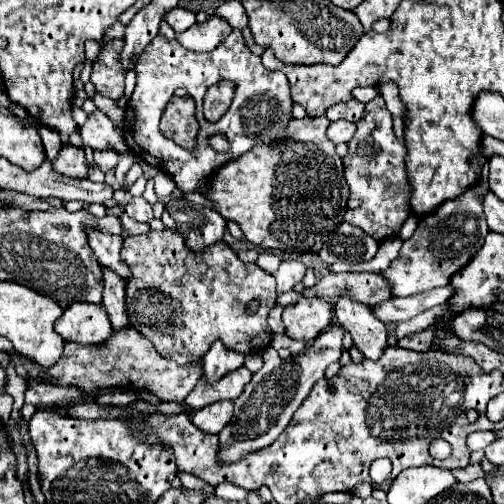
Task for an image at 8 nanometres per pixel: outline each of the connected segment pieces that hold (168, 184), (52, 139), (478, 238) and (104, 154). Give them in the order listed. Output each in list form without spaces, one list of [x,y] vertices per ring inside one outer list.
[[[159,172],[154,178],[154,190],[159,199],[168,197],[176,188],[173,178],[166,172]]]
[[[38,124],[36,128],[38,128],[38,134],[40,134],[42,144],[44,144],[44,150],[46,150],[46,158],[52,162],[58,156],[60,148],[62,148],[62,142],[58,138],[58,132],[52,130],[52,128],[48,128],[48,126],[42,126],[42,124]]]
[[[476,182],[472,188],[468,188],[468,192],[460,194],[456,200],[448,200],[448,204],[442,204],[442,208],[438,208],[432,216],[428,216],[430,220],[422,220],[416,228],[416,232],[412,234],[410,240],[406,240],[400,248],[400,258],[396,258],[388,270],[384,270],[384,278],[392,284],[392,294],[394,296],[414,296],[438,286],[446,286],[450,284],[450,278],[464,268],[464,264],[468,264],[468,260],[482,248],[484,238],[488,234],[488,224],[486,224],[486,216],[484,216],[484,196],[488,194],[488,182]]]
[[[108,146],[100,152],[94,152],[94,160],[98,162],[98,166],[102,168],[102,172],[108,172],[112,168],[116,168],[116,162],[118,162],[118,154],[114,150],[114,146]]]

